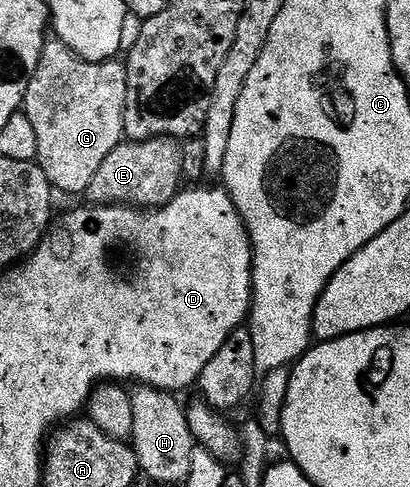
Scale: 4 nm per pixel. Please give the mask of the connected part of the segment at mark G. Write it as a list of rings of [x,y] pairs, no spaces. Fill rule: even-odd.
[[[49,40],[43,45],[41,60],[37,60],[37,72],[29,80],[27,95],[23,98],[22,109],[29,116],[29,121],[37,132],[37,165],[45,172],[52,187],[61,192],[69,192],[76,196],[86,195],[89,183],[93,181],[93,176],[101,168],[101,163],[109,157],[109,152],[117,148],[125,141],[125,96],[127,95],[127,68],[122,61],[108,60],[105,62],[90,62],[81,56],[77,56],[71,51],[64,42],[58,40]]]

